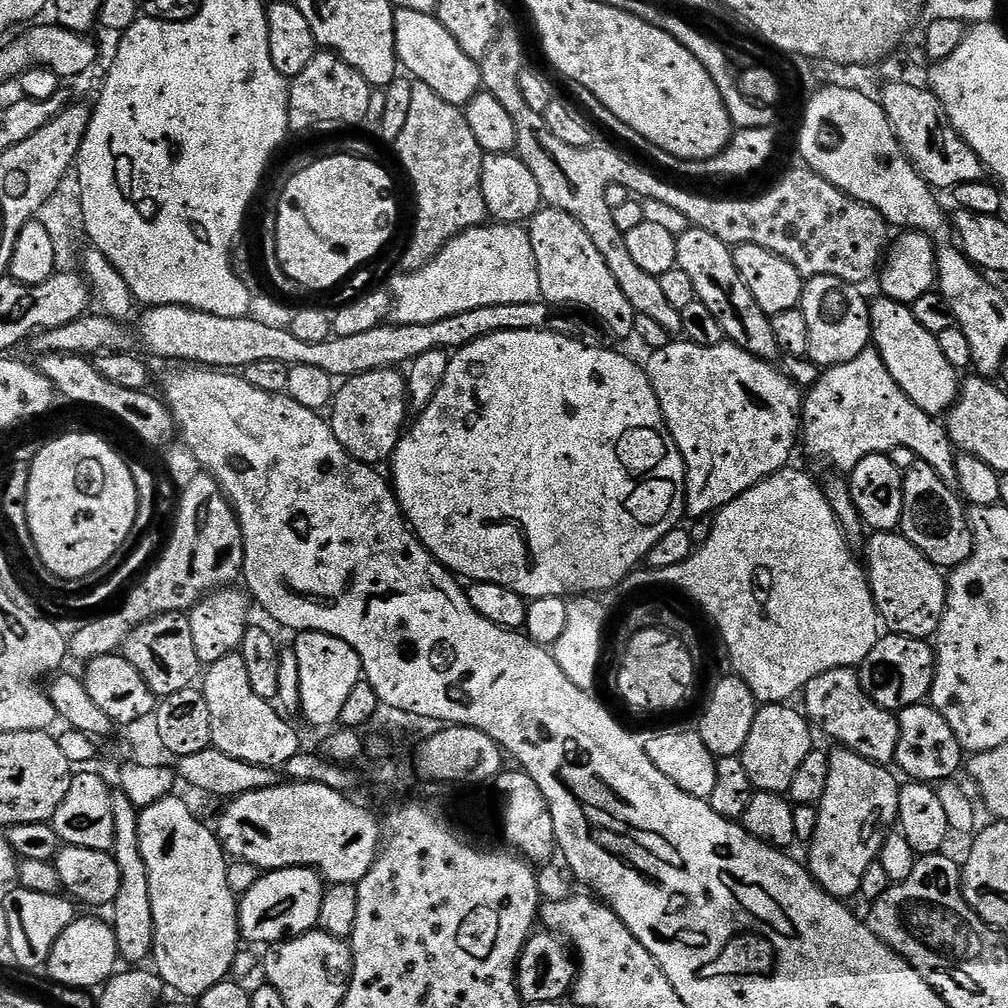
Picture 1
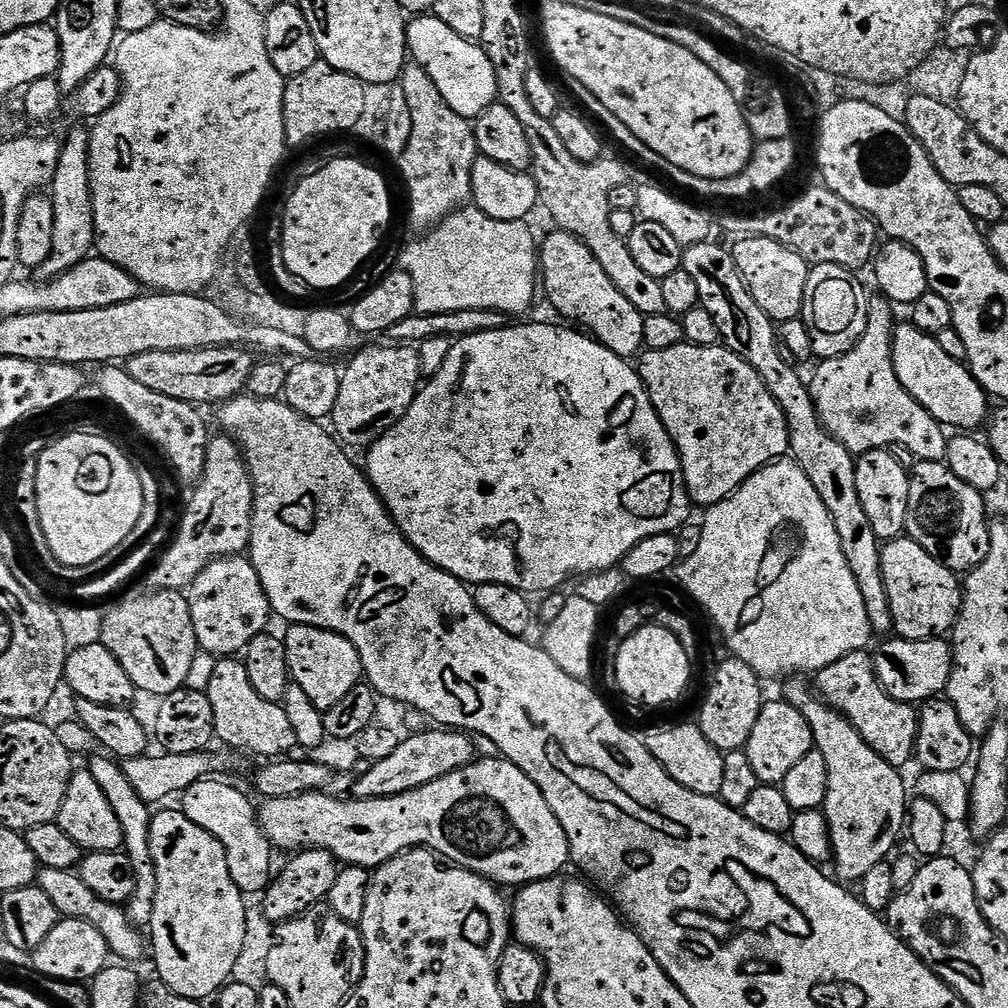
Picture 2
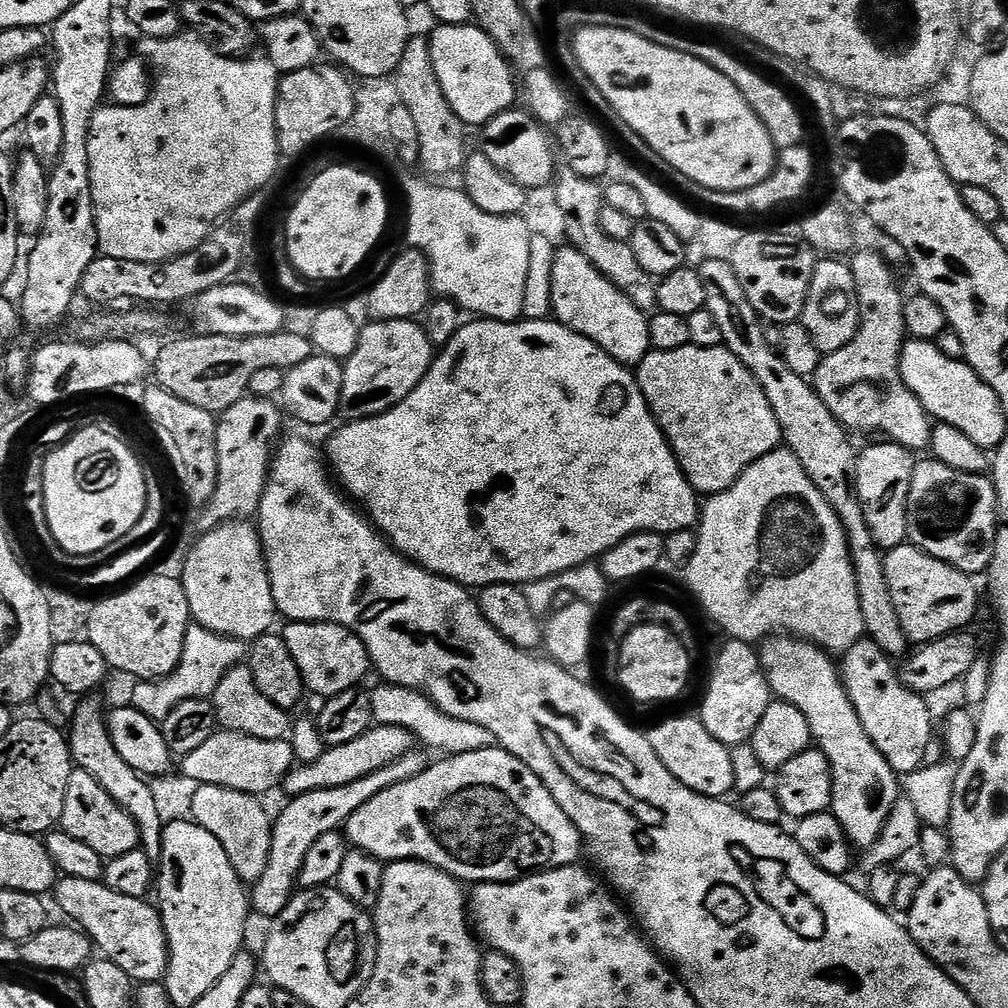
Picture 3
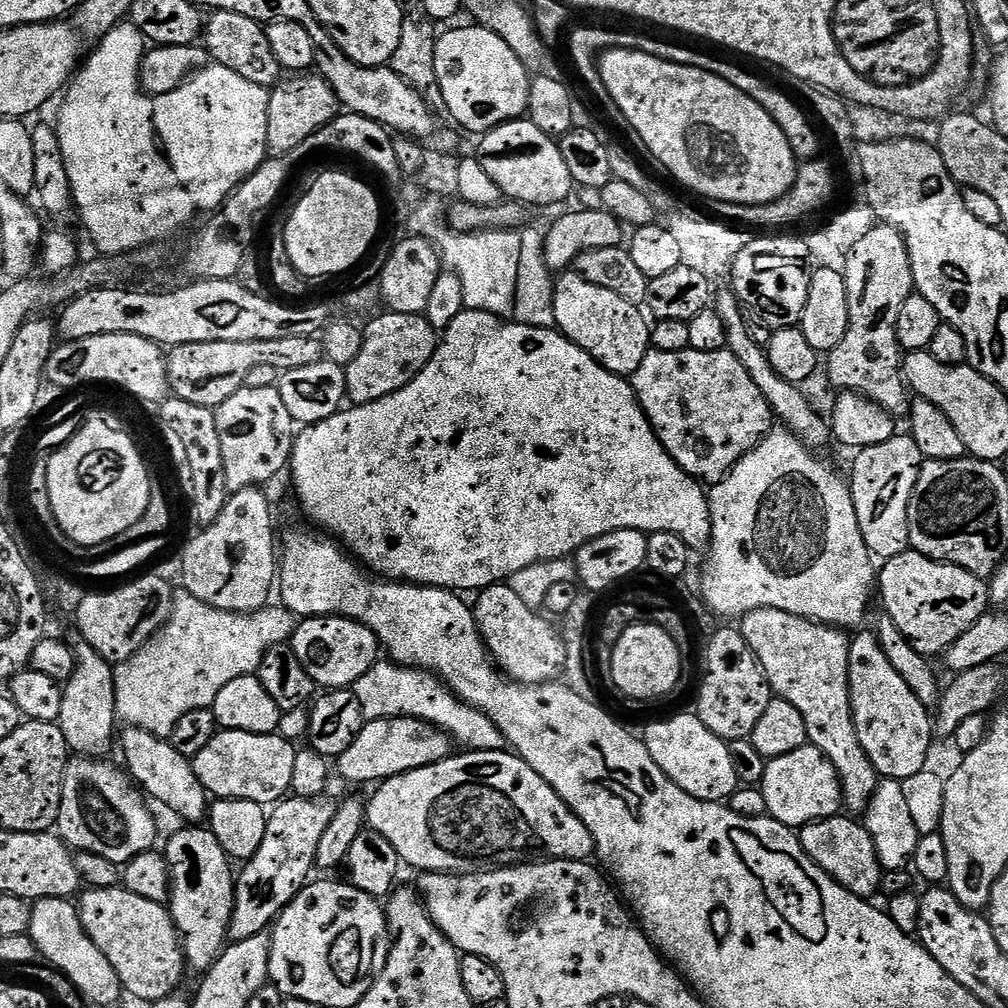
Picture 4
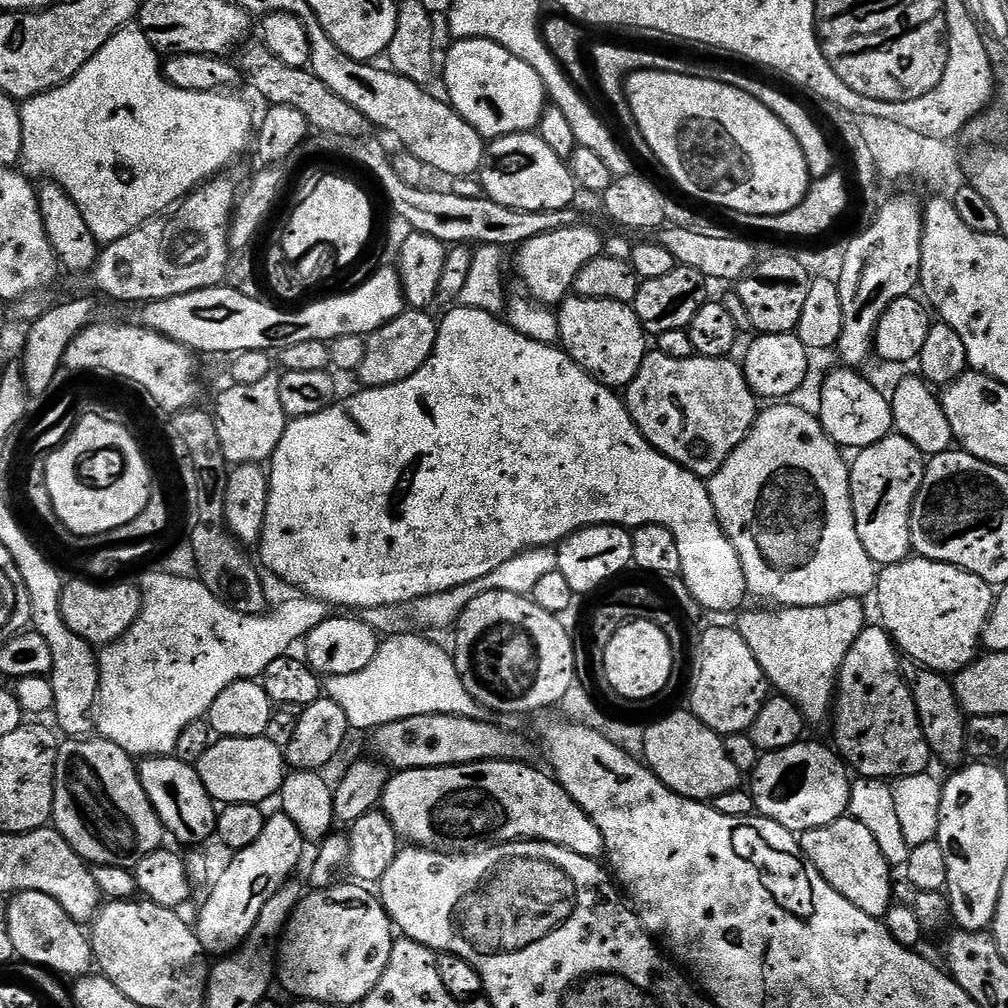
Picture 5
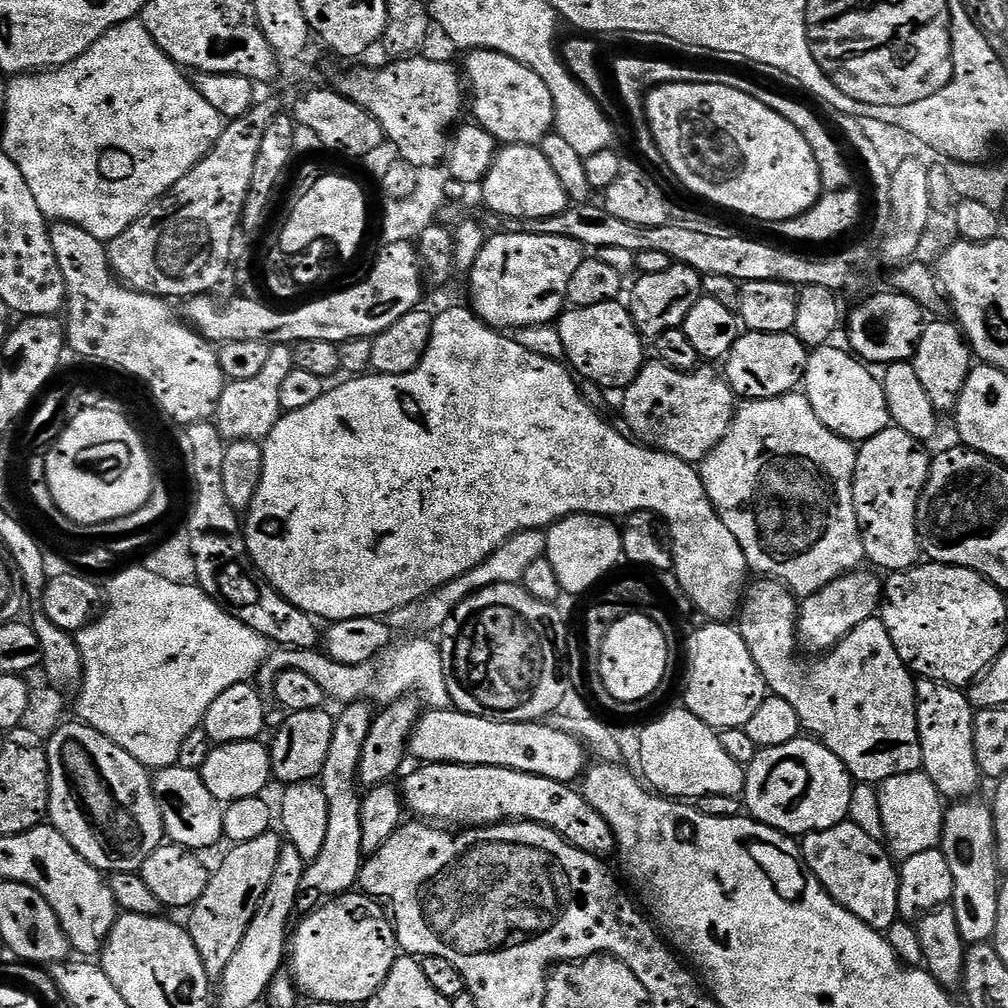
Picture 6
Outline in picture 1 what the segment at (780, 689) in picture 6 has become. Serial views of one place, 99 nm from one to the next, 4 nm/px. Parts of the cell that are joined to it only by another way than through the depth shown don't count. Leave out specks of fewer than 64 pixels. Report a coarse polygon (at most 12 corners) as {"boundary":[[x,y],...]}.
{"boundary":[[856,668],[804,687],[802,711],[840,746],[891,765],[900,721]]}

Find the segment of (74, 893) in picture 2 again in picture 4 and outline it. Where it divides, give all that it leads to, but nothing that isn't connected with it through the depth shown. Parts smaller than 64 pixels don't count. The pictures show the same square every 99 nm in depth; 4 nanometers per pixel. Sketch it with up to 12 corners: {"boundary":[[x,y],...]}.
{"boundary":[[88,888],[78,911],[120,987],[173,995],[184,949],[165,905]]}

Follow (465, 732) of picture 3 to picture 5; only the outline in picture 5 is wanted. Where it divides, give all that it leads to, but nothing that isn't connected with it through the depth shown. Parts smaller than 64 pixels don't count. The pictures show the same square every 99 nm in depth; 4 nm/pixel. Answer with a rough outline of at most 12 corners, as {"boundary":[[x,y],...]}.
{"boundary":[[389,636],[322,688],[349,729],[415,716],[479,720],[449,649]]}

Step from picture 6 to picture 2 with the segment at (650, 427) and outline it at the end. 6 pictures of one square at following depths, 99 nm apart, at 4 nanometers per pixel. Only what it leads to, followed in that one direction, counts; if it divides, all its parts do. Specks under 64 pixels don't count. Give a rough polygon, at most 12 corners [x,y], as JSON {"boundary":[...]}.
{"boundary":[[728,348],[638,371],[704,510],[789,455],[782,406]]}

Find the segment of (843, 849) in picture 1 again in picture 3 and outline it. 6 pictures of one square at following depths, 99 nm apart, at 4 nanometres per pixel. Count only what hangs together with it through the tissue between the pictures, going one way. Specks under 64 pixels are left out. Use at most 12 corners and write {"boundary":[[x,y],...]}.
{"boundary":[[787,634],[759,654],[832,771],[830,811],[872,848],[902,796],[837,661]]}

